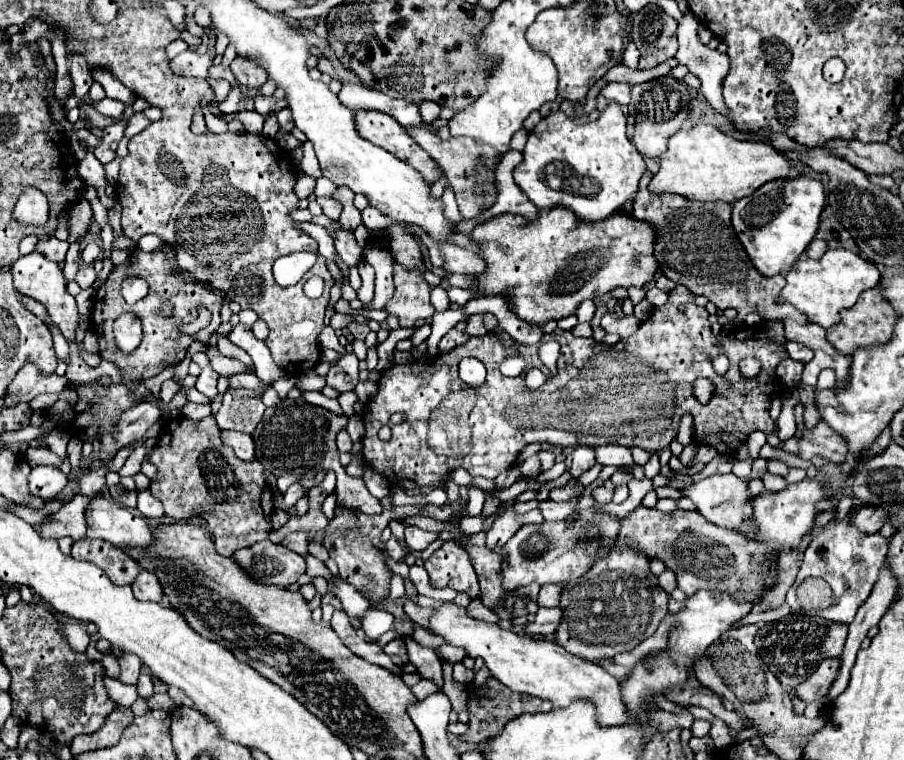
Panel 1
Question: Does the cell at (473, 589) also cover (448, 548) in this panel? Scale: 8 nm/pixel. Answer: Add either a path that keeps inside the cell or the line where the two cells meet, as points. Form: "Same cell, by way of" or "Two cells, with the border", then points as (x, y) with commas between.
Same cell, by way of (474, 587), (463, 558)

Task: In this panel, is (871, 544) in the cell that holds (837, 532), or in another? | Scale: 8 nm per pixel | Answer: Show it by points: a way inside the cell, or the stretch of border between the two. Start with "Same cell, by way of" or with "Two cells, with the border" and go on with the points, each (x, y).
Same cell, by way of (863, 551)

